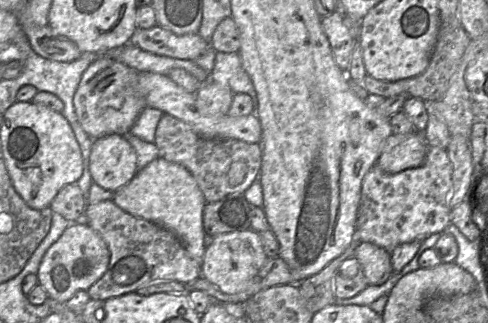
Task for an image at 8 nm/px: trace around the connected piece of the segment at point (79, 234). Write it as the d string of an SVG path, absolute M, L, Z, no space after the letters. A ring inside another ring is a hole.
M83 217L80 221L70 223L60 238L47 250L36 274L38 284L47 292L49 300L66 303L77 291L87 291L89 287L96 283L106 272L109 262L110 252L106 243L101 236L86 223Z

